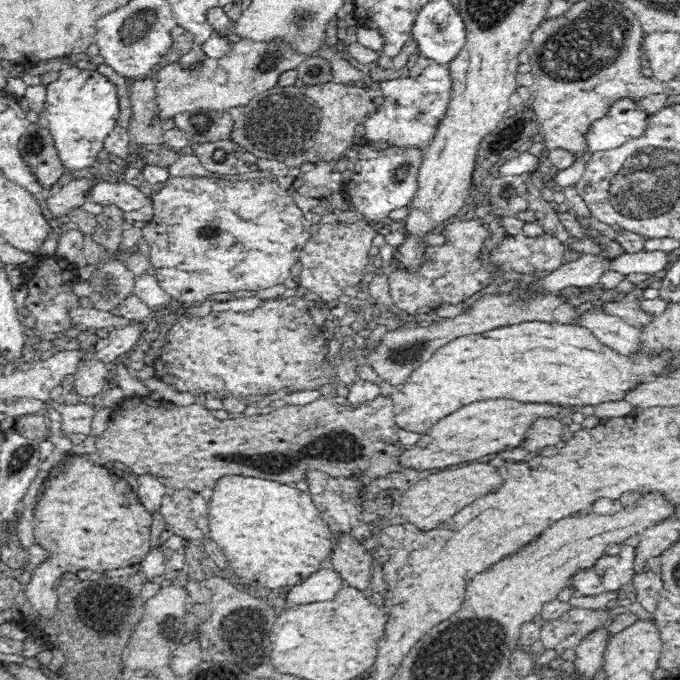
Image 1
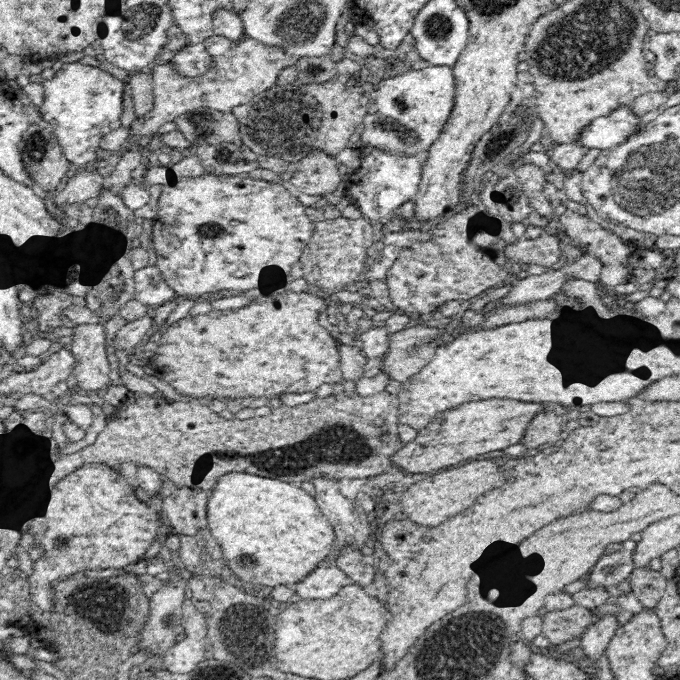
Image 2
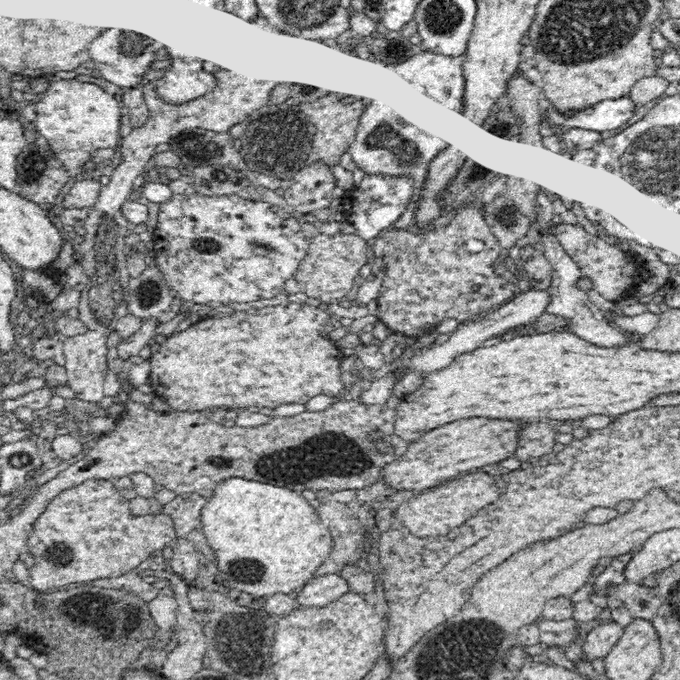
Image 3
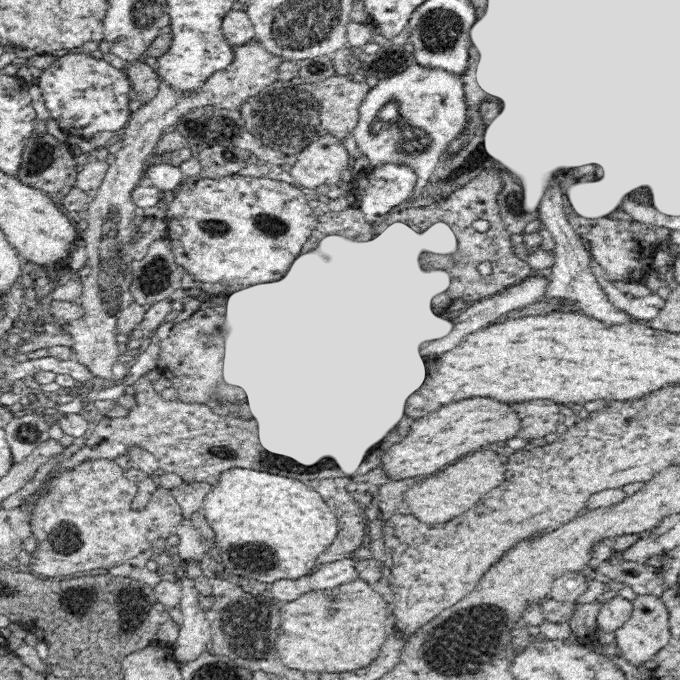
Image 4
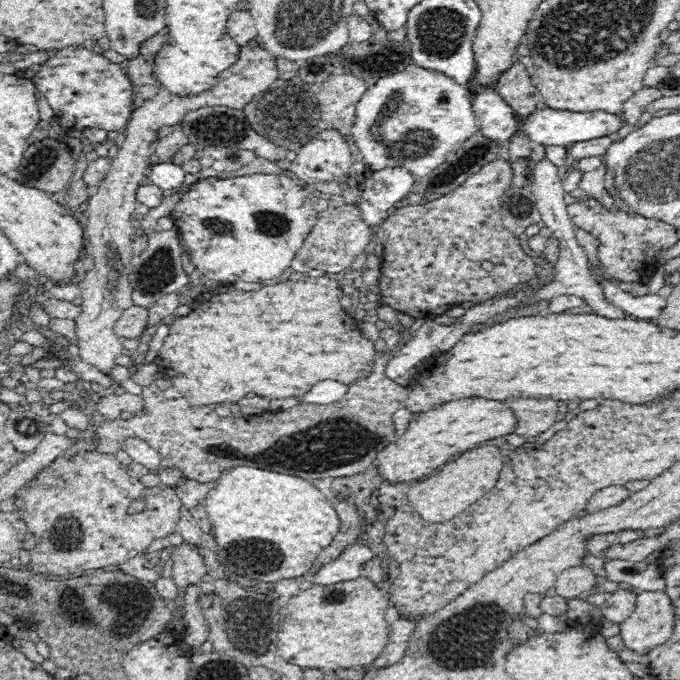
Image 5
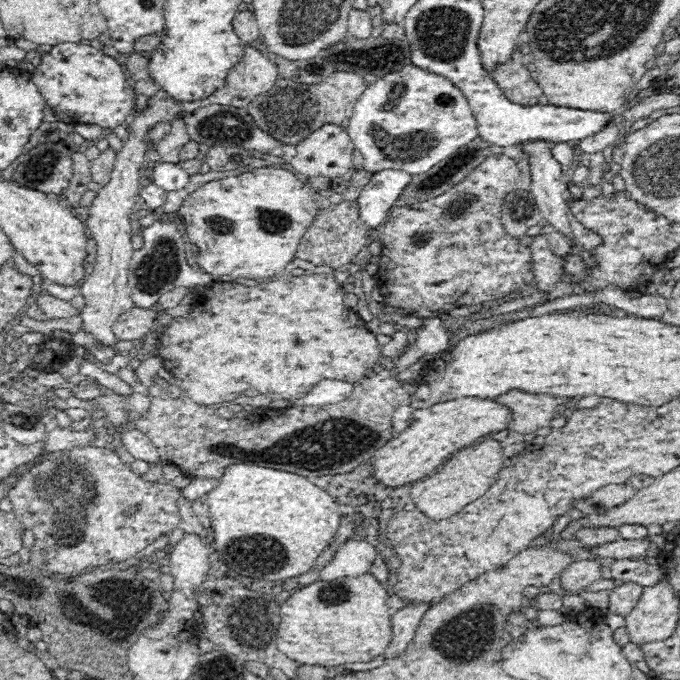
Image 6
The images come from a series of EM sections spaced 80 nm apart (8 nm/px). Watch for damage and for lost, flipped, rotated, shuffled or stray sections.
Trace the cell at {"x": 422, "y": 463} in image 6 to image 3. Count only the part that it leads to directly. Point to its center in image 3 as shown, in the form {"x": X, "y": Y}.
{"x": 448, "y": 452}

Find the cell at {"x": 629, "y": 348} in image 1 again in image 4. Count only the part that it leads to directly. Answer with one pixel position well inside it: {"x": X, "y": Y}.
{"x": 571, "y": 279}

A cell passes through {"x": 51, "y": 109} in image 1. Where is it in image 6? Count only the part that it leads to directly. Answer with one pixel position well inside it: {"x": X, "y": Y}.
{"x": 86, "y": 87}

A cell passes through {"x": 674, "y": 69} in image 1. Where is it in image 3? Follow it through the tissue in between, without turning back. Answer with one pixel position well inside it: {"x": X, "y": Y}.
{"x": 675, "y": 30}

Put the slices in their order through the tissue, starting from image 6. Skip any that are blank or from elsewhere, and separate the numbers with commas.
6, 5, 4, 3, 2, 1

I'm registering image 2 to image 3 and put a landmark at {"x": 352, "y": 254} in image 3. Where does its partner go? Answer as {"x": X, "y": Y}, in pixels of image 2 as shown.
{"x": 359, "y": 235}

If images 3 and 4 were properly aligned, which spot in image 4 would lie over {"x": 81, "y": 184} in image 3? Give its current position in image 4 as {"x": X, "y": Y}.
{"x": 86, "y": 171}

